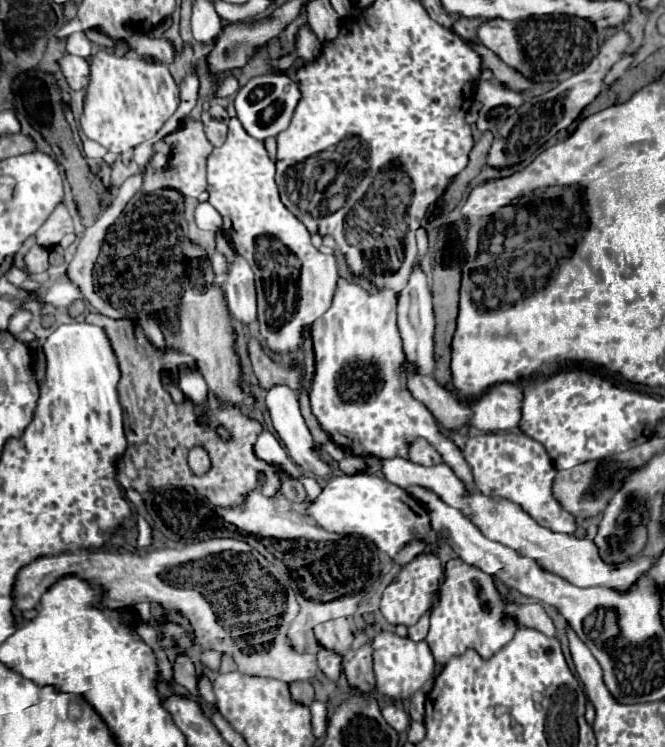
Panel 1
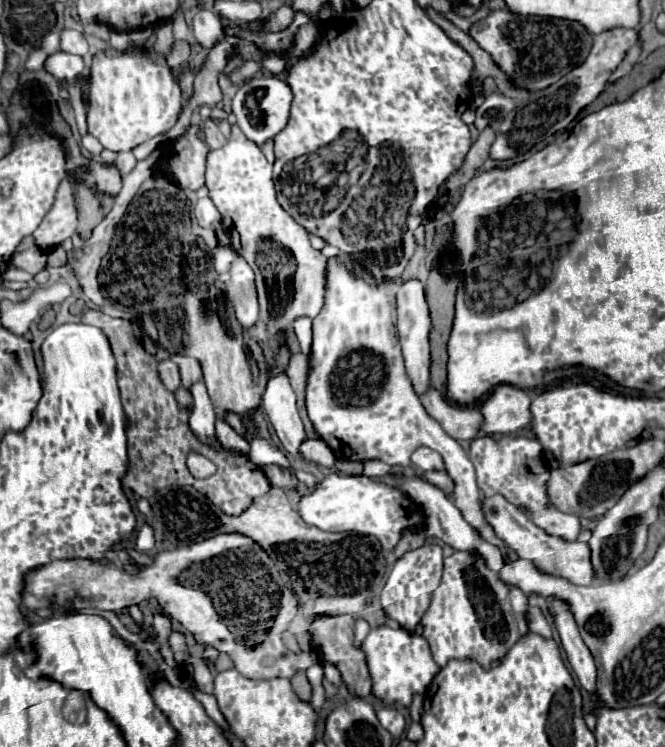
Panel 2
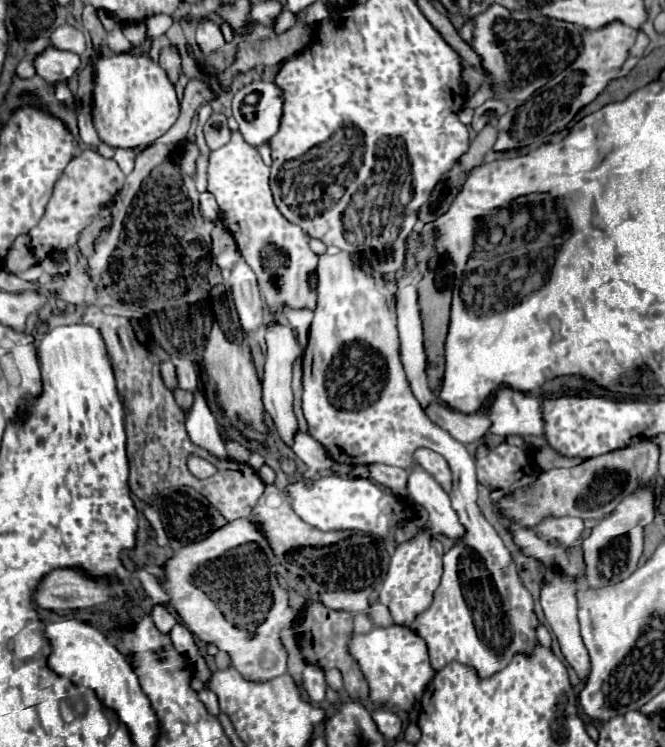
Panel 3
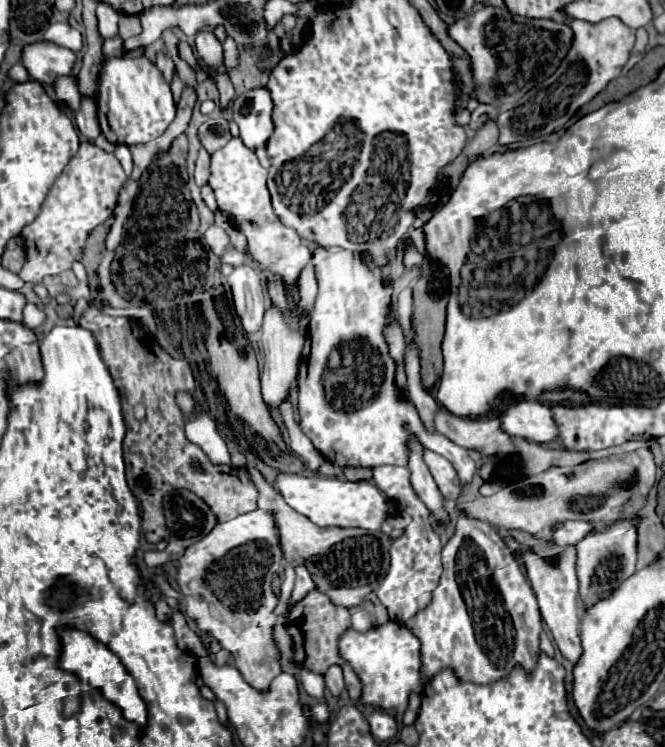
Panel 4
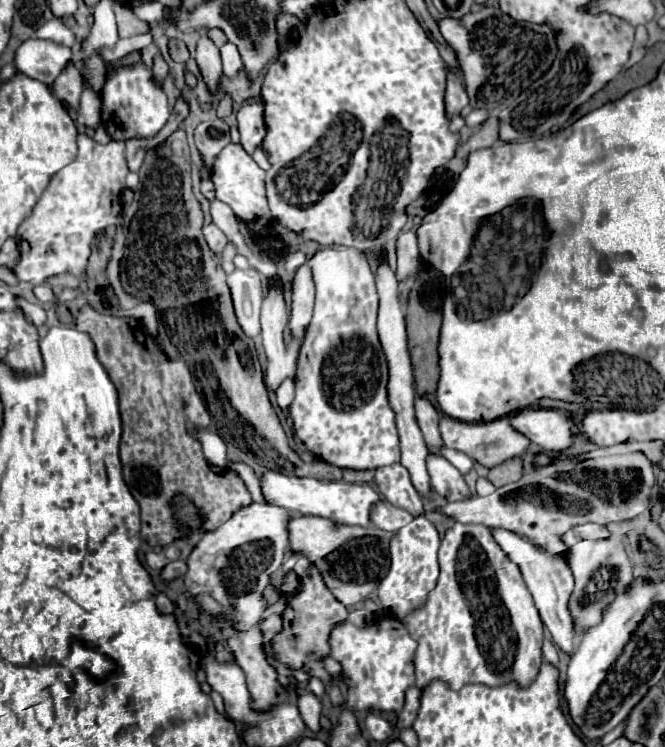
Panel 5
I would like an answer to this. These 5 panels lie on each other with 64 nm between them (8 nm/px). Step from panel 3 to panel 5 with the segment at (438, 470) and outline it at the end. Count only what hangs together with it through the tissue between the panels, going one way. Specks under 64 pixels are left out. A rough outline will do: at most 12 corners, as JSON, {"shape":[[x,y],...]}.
{"shape":[[430,452],[432,488],[448,502],[470,494],[464,476],[446,458]]}

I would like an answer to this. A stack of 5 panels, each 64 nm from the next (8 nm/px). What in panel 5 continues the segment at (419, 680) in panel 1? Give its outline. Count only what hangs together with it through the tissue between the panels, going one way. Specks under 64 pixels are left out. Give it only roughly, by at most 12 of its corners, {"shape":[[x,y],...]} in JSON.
{"shape":[[396,618],[332,630],[354,710],[394,710],[416,640]]}

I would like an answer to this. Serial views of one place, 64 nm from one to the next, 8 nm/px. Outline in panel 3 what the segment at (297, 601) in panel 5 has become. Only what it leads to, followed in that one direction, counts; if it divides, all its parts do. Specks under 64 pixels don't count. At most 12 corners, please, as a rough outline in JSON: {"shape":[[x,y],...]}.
{"shape":[[312,602],[298,624],[308,664],[338,668],[354,700],[368,682],[348,652],[352,614]]}

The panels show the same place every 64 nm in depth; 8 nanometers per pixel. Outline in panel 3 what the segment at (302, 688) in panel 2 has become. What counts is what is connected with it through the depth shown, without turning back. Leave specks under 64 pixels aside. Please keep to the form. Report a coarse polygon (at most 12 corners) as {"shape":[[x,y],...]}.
{"shape":[[282,634],[288,672],[302,686],[304,658],[294,634]]}

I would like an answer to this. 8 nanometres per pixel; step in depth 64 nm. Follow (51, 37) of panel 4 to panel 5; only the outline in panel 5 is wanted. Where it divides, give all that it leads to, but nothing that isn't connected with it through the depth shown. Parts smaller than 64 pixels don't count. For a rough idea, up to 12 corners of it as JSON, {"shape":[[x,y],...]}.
{"shape":[[58,18],[42,24],[38,38],[72,48],[76,34]]}

